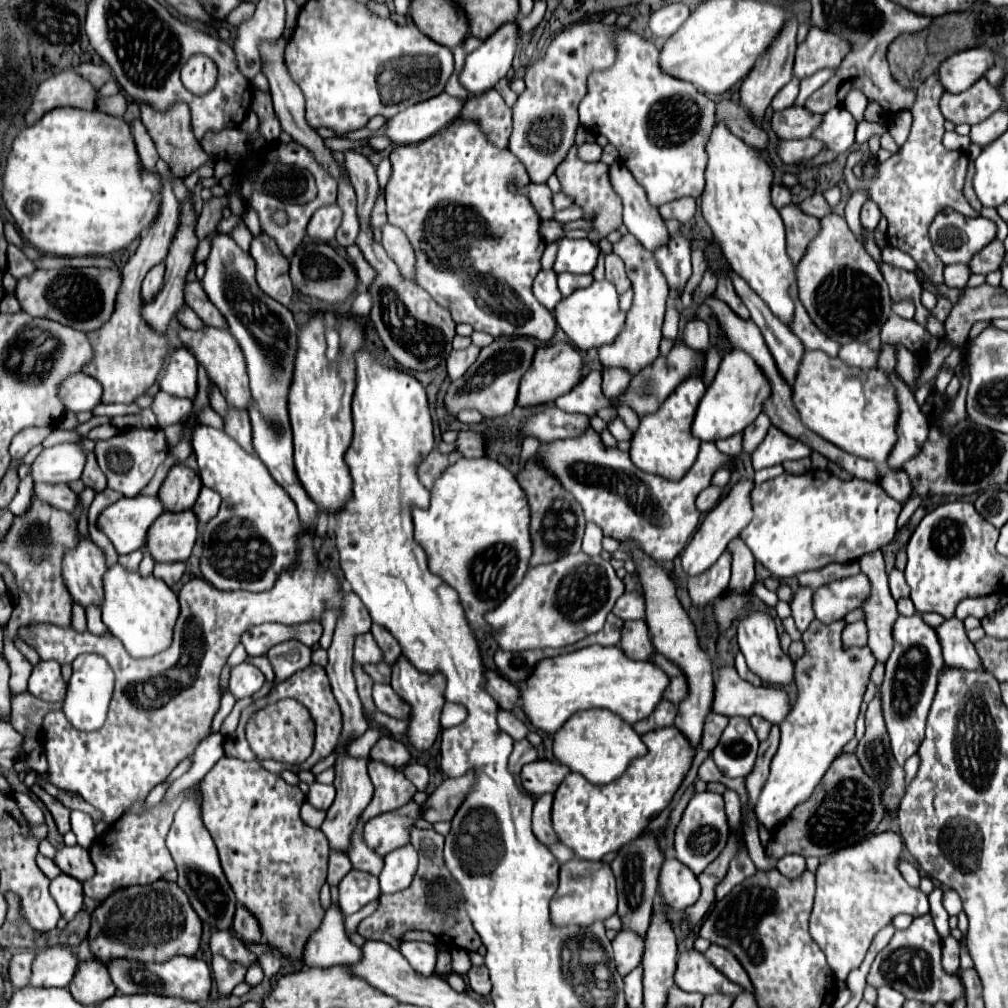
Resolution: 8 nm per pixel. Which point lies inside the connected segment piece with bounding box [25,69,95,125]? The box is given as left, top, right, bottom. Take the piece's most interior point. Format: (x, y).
(66, 89)

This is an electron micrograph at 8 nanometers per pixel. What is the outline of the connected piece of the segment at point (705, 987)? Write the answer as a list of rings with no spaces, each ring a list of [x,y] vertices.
[[[689,949],[679,955],[677,971],[675,971],[675,985],[683,991],[699,991],[703,995],[725,993],[737,997],[745,989],[737,983],[731,983],[721,971],[717,971],[699,951]]]

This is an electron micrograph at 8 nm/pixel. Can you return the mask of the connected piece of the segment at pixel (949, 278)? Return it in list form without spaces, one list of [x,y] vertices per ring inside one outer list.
[[[947,265],[945,267],[945,283],[949,287],[959,287],[963,289],[967,279],[969,279],[969,267],[967,265]]]

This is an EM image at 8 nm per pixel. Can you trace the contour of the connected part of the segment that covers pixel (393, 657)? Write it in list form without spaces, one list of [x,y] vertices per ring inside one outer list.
[[[377,625],[371,627],[371,633],[373,633],[377,645],[379,645],[381,651],[383,651],[383,661],[385,661],[387,665],[393,665],[393,663],[399,659],[399,655],[401,655],[399,645],[397,645],[397,641],[393,639],[393,635],[391,635],[387,629],[377,627]]]

